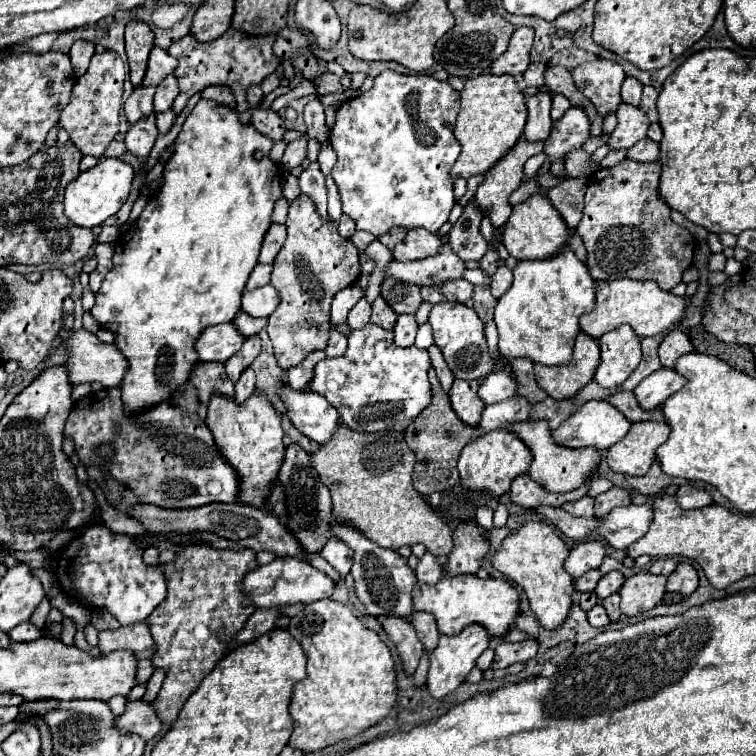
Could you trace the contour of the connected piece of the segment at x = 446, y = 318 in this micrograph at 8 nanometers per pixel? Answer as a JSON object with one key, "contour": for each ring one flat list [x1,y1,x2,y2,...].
{"contour":[[452,301,436,303,430,311,430,325,434,329,434,345,440,347,440,351,444,355,448,367,452,369,454,377,472,381,472,379,484,379,492,371,500,371,500,369,512,373,510,365,506,361,496,361,488,353,484,323,480,321,480,317,476,315,474,309,460,305,460,303,452,303]]}

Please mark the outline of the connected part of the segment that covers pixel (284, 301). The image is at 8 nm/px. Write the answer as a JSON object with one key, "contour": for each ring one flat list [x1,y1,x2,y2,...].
{"contour":[[300,193,288,209,286,219,288,237,284,247,274,259,272,287,280,295,276,311,268,317,268,335,276,351,278,365,286,371,288,367,300,365,308,353,324,351,330,339,330,331,336,329,350,335,348,323,332,325,330,323,330,303,334,295,350,285,354,285,362,273,358,261,358,249,350,239,342,239,336,231,336,223,326,221,318,215,316,205,308,195]]}

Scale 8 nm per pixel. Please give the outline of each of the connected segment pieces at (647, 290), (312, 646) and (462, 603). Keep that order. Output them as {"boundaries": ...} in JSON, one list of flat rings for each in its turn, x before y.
{"boundaries":[[[596,281,596,307,580,317,580,329,590,337,600,339,604,333,628,323,640,337,658,335,672,329,682,319,686,301,686,297,676,297,662,291,654,281]],[[322,599,306,605,298,615,290,619,288,633,302,645,308,665,306,679,294,685,292,701,290,701,290,719,294,723,294,731,290,737,290,745,304,751,314,753,324,747,330,747,342,739,350,739,364,729,372,727,380,719,388,715,388,711,396,703,396,673,394,661,390,657,388,647,380,641,378,633,364,627,358,617,350,613,350,609,332,599]],[[476,575,444,577,436,585,416,583,414,587,416,611,428,611,436,617,438,629,444,635,458,635,464,627,476,623,488,631,488,637,504,637,520,613,520,595,506,579,480,579]]]}

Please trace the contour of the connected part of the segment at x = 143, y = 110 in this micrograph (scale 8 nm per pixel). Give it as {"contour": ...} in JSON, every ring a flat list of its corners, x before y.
{"contour":[[136,87,132,91,132,95,126,99,124,103,124,113,126,113,126,119,128,123,136,123,142,115,150,115,154,109,152,109,152,99,154,99,154,91,156,87]]}

